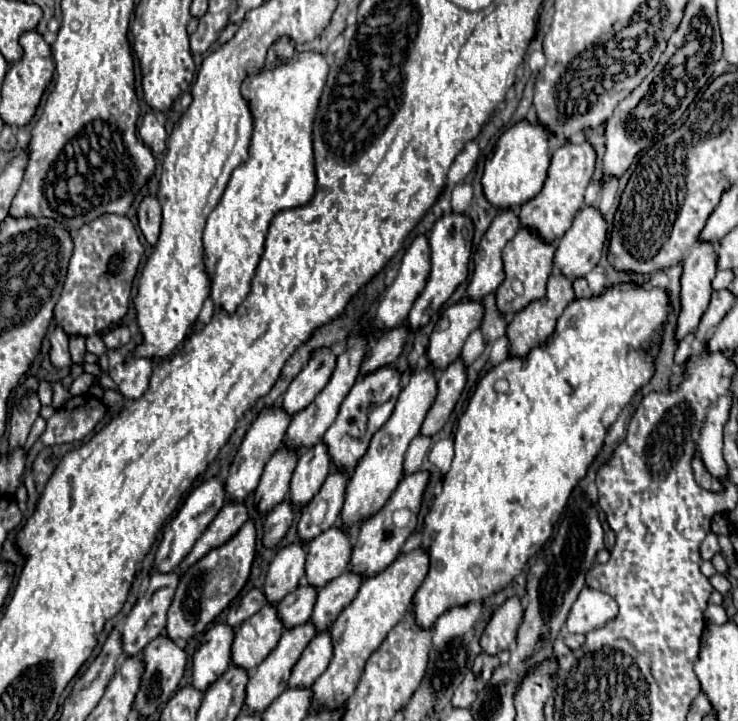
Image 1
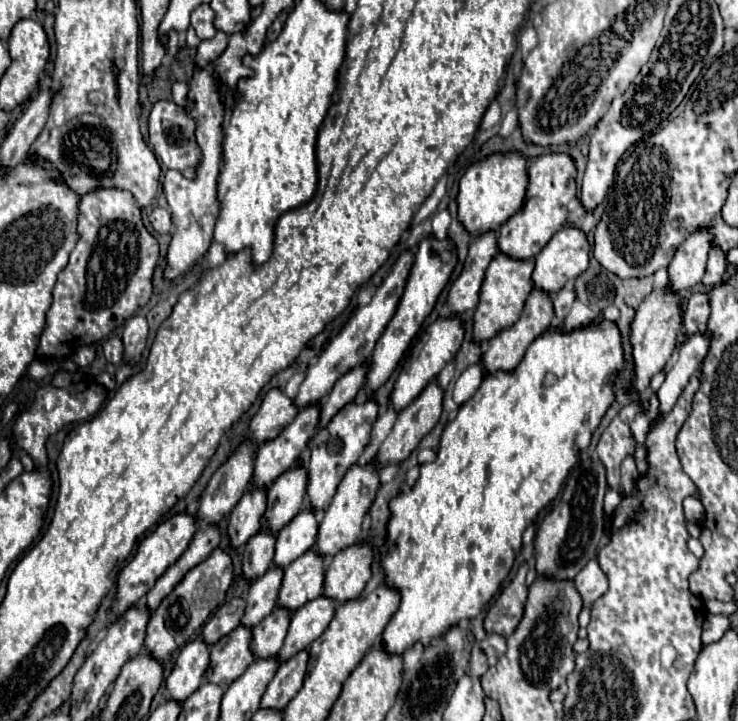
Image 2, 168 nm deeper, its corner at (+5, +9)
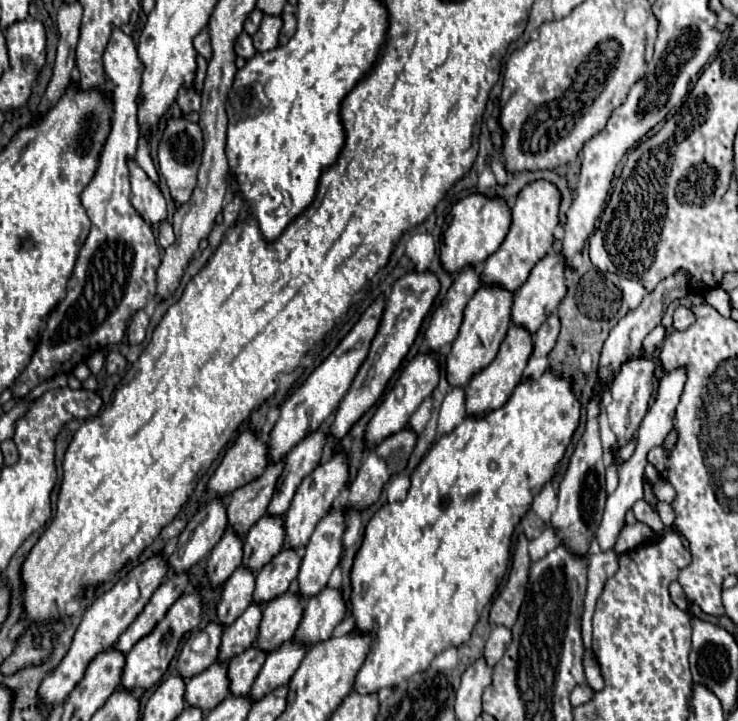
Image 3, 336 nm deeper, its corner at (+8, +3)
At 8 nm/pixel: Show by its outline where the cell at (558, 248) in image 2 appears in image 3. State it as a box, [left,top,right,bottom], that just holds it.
[511,253,567,335]

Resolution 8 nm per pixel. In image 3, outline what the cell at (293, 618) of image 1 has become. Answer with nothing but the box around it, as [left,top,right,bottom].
[227,647,265,695]

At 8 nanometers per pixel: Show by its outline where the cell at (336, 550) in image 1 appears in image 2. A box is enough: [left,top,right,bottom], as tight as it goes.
[280,547,326,611]

